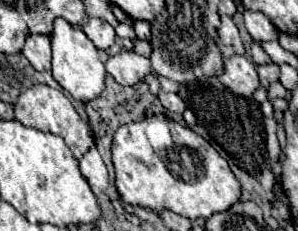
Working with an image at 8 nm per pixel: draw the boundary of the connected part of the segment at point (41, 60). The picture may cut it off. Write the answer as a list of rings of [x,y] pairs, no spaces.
[[[30,35],[26,37],[26,45],[22,49],[22,55],[30,61],[30,65],[36,71],[48,71],[50,69],[50,37],[48,35]]]

